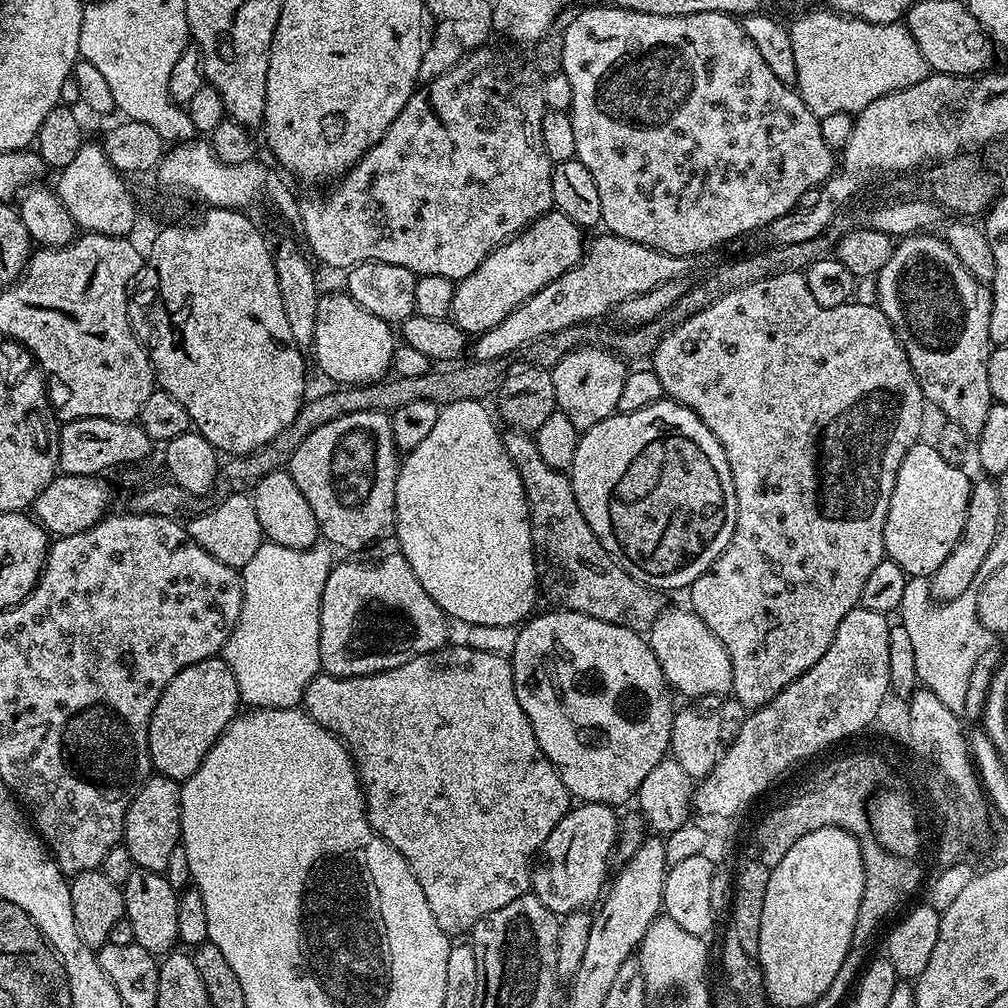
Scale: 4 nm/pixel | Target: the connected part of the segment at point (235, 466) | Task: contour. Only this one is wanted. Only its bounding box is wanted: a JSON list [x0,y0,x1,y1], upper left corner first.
[218,370,469,493]

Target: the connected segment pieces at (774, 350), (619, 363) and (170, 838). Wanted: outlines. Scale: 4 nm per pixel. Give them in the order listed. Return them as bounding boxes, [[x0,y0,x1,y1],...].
[[650,272,926,710],[551,348,630,433],[122,774,181,873]]

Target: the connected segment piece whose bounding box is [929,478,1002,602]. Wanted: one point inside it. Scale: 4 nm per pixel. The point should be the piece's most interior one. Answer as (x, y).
(961, 571)

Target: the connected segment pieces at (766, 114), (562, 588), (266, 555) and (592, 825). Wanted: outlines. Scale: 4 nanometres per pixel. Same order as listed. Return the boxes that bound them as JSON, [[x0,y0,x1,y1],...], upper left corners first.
[[562,8,838,258],[503,430,666,634],[222,542,334,708],[530,802,620,917]]

